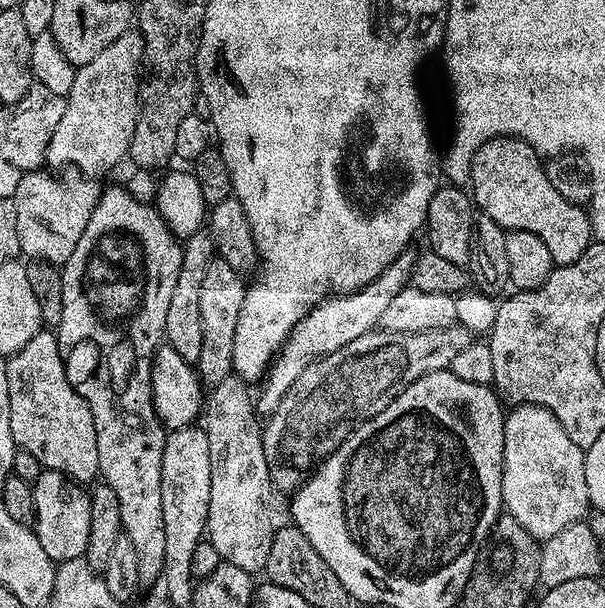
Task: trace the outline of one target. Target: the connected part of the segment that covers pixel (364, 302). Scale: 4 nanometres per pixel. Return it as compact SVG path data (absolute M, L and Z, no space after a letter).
M412 250L398 254L398 258L394 258L394 262L390 262L390 266L382 270L382 274L369 282L365 288L326 298L301 318L277 352L276 359L268 366L268 371L259 385L260 396L258 392L258 399L254 404L255 411L260 414L272 413L280 405L282 398L286 398L290 386L298 382L298 378L313 362L334 354L334 350L342 350L342 346L354 342L354 338L362 338L362 334L377 331L382 314L386 314L390 301L411 285L417 257L417 253L412 253Z

